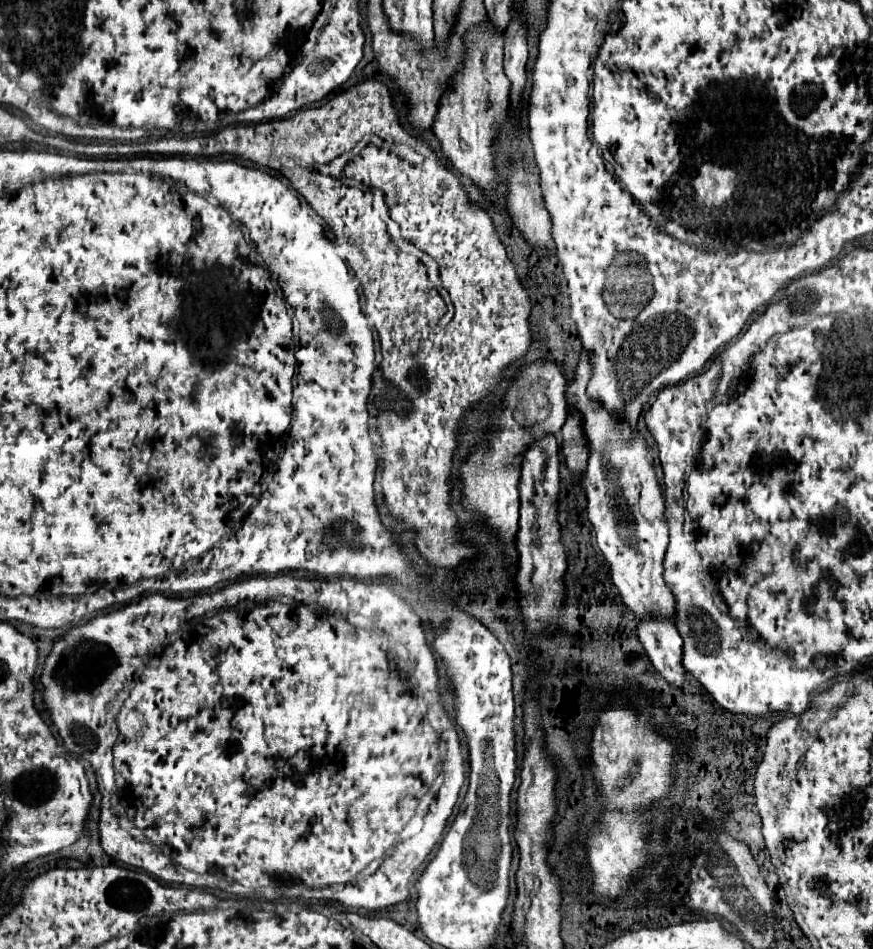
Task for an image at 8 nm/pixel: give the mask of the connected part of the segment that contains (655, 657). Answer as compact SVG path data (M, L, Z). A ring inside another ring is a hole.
M637 619L637 637L643 643L653 667L671 683L671 687L683 687L683 641L671 619Z

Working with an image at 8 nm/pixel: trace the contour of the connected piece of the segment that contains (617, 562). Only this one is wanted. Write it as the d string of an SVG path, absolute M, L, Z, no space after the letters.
M587 353L581 355L575 383L569 387L569 407L583 413L583 427L591 441L591 457L583 475L587 513L593 523L597 545L611 567L611 579L623 603L637 615L663 613L673 617L673 595L663 583L663 555L667 551L667 525L663 521L663 495L655 479L651 455L641 435L631 435L627 423L611 417L585 395L591 367Z

